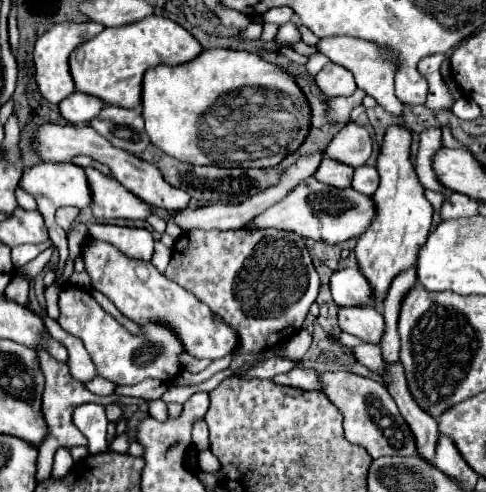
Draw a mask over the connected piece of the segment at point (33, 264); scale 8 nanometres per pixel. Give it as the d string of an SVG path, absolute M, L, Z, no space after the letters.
M50 245L48 249L44 249L34 261L30 261L26 267L22 267L22 269L18 269L18 273L26 273L26 275L32 275L32 277L36 277L44 267L46 267L46 263L50 261L50 257L52 257L52 253L54 253L54 245Z

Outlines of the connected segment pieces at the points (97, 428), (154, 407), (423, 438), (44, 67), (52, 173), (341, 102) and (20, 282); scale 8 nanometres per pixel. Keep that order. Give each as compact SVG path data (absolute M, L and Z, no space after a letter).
M84 403L74 409L74 425L86 435L88 439L88 451L100 453L106 451L106 427L108 419L102 405L96 403Z
M158 399L158 401L150 401L150 415L156 417L158 421L166 421L166 419L168 419L166 403L164 403L162 399Z
M388 365L390 371L390 395L394 397L400 415L404 417L404 421L408 423L408 427L412 429L412 435L416 437L416 455L422 457L424 461L428 461L430 465L434 465L436 459L436 441L440 437L438 433L438 423L436 419L432 419L428 413L424 413L416 401L412 399L408 387L406 387L406 379L404 379L404 371L402 365Z
M62 21L56 23L52 29L48 29L44 35L40 35L36 39L34 45L34 67L36 67L36 83L38 89L42 93L44 99L48 99L50 103L60 103L62 99L66 99L72 91L74 91L74 81L70 77L68 71L68 55L72 53L72 49L76 49L82 41L94 37L96 33L100 33L104 27L100 23L72 23L72 21Z
M38 163L38 165L32 165L32 167L24 169L22 179L20 179L20 189L30 193L38 203L38 211L44 217L50 239L60 251L60 265L58 265L58 271L56 271L56 275L60 275L60 271L64 267L64 261L68 257L68 243L64 241L64 235L58 235L60 229L54 223L54 213L56 213L58 207L72 205L72 207L82 209L90 205L92 199L90 199L90 189L88 189L88 183L86 183L86 177L84 177L84 169L74 165L74 163Z
M358 89L352 97L335 97L326 101L326 119L332 125L344 125L350 121L350 111L362 103L362 97L366 93L362 89Z
M14 277L14 279L8 283L4 295L10 297L10 299L14 299L14 301L18 301L20 305L30 307L30 303L28 303L28 281L24 281L24 279L20 279L20 277Z

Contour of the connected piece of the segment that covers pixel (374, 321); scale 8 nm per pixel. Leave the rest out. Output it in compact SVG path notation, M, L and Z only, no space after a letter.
M340 307L338 325L344 333L356 335L366 343L380 343L384 333L384 317L372 307Z

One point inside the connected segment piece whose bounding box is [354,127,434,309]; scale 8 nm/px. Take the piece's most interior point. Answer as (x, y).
(403, 215)

